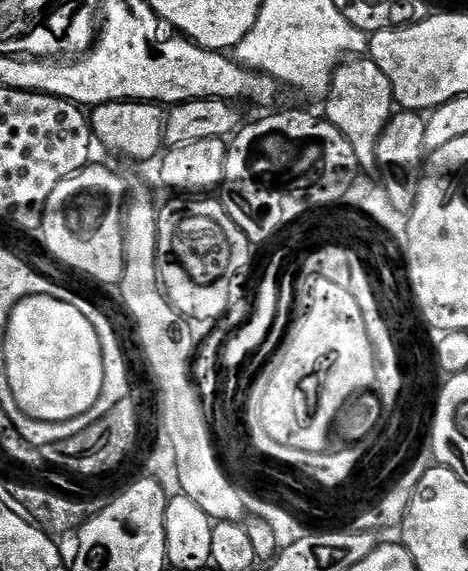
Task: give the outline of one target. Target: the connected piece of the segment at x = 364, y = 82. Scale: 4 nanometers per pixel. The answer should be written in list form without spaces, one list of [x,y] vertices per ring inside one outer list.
[[[364,55],[337,65],[332,75],[332,88],[323,105],[323,116],[331,125],[338,127],[346,143],[354,147],[354,159],[358,159],[361,170],[375,170],[378,139],[394,112],[390,79],[386,79],[382,67],[378,67]]]

